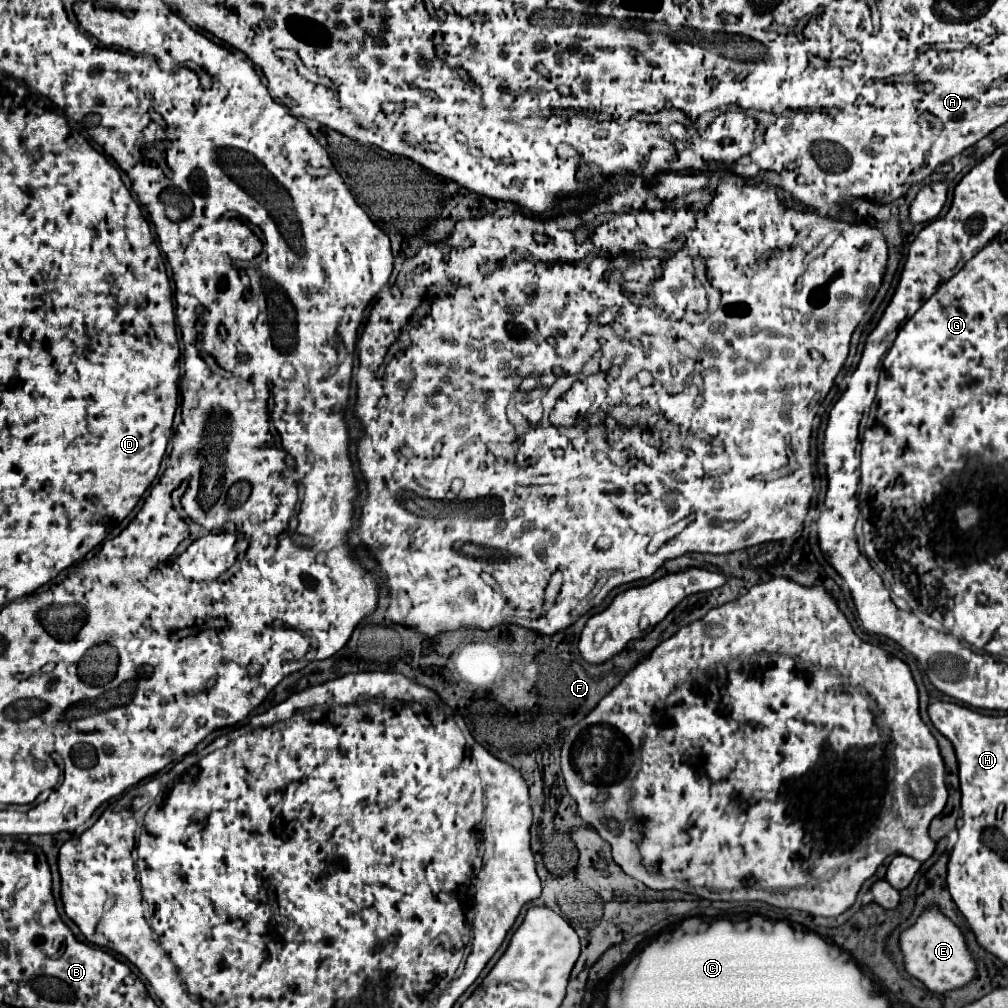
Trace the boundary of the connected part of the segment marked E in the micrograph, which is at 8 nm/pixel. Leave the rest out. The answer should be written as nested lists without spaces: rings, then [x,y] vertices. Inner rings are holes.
[[[936,904],[926,906],[916,918],[916,924],[900,932],[898,944],[904,956],[906,972],[920,980],[934,994],[946,994],[950,990],[962,988],[968,982],[972,982],[978,974],[976,960],[968,950],[962,930],[952,920],[948,920],[948,916],[944,916]]]

